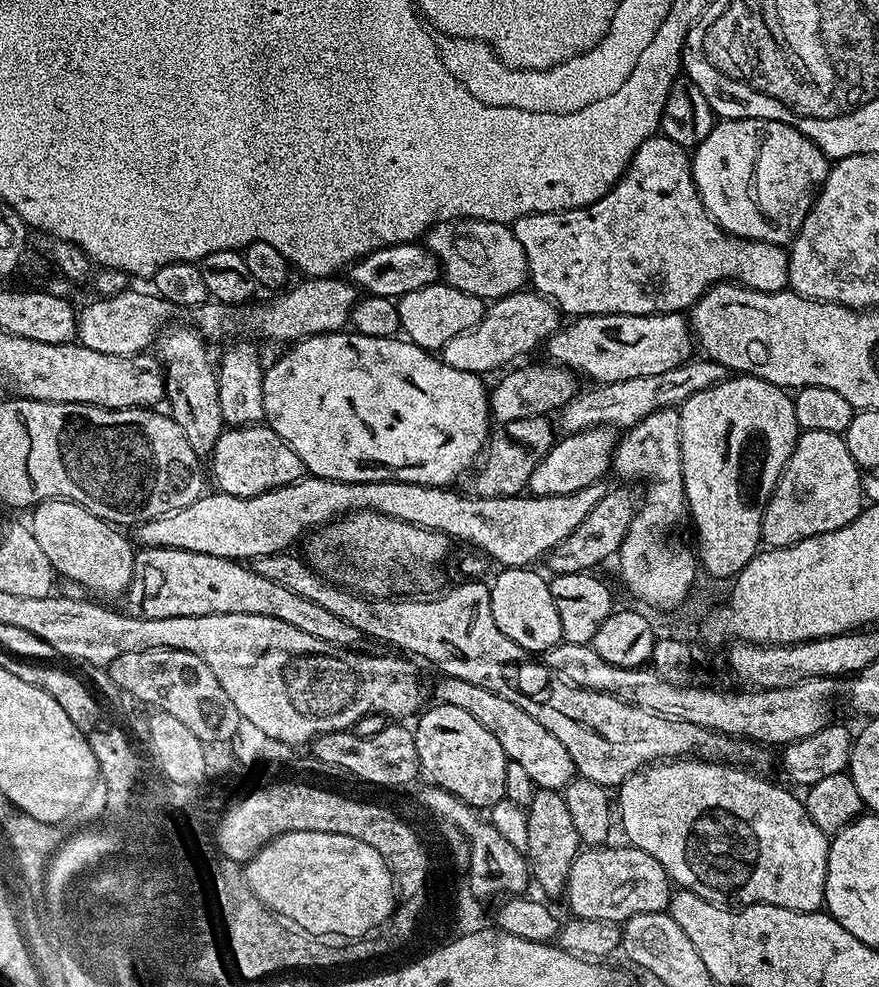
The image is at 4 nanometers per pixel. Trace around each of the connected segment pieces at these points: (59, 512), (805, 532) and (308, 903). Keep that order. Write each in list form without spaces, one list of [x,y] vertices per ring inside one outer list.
[[[43,500],[41,504],[37,504],[31,509],[30,515],[32,515],[30,531],[32,537],[36,539],[39,555],[46,557],[48,563],[59,575],[61,572],[61,577],[78,582],[89,593],[97,592],[100,595],[97,597],[100,598],[116,595],[119,597],[127,589],[130,574],[134,570],[134,544],[129,537],[128,541],[120,533],[123,531],[119,527],[90,514],[90,510],[86,510],[69,500]]]
[[[826,430],[801,431],[762,518],[762,540],[767,547],[785,548],[850,523],[862,511],[862,470],[854,462],[843,435]]]
[[[283,832],[257,848],[243,868],[243,883],[256,899],[261,900],[271,912],[286,917],[289,922],[317,938],[367,937],[371,928],[378,927],[380,923],[381,927],[396,911],[398,897],[388,863],[378,850],[374,850],[374,846],[366,846],[366,842],[358,842],[358,838],[350,838],[346,834]]]

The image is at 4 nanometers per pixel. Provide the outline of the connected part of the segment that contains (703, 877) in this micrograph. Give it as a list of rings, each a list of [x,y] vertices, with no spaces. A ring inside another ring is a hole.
[[[681,758],[679,760],[665,760],[640,768],[630,778],[626,778],[619,785],[618,796],[618,824],[624,827],[624,836],[629,845],[638,850],[646,850],[650,858],[658,858],[662,862],[662,870],[672,879],[673,885],[679,886],[685,892],[693,892],[709,900],[711,904],[721,906],[749,904],[769,904],[782,906],[786,910],[799,912],[819,912],[824,908],[824,891],[826,890],[826,862],[828,861],[828,845],[830,836],[818,828],[811,821],[810,814],[804,808],[804,801],[798,795],[771,784],[768,778],[757,774],[743,766],[726,764],[715,760],[697,760],[695,758]]]

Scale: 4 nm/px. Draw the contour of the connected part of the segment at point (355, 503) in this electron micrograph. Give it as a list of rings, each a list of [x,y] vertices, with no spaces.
[[[305,476],[293,484],[275,488],[250,498],[238,498],[216,490],[211,494],[199,496],[190,506],[182,506],[182,510],[170,510],[170,514],[158,514],[158,518],[143,520],[135,525],[134,540],[137,545],[145,548],[177,548],[178,550],[194,550],[198,554],[214,554],[227,560],[251,562],[260,556],[269,556],[279,552],[288,552],[296,539],[321,524],[336,519],[337,516],[349,512],[370,509],[384,513],[414,525],[434,529],[446,533],[451,539],[468,542],[486,555],[500,563],[504,568],[520,568],[531,565],[532,561],[540,559],[552,551],[552,548],[566,539],[573,530],[582,524],[590,510],[606,496],[610,486],[607,481],[583,487],[566,495],[534,496],[521,494],[519,496],[499,496],[486,498],[475,494],[460,494],[452,488],[426,487],[424,484],[402,483],[400,481],[384,481],[382,483],[342,483],[337,480],[318,479]]]

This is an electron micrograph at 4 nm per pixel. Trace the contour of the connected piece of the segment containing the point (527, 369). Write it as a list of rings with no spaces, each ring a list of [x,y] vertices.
[[[521,363],[516,366],[521,366],[521,368],[513,367],[501,375],[505,376],[497,382],[496,389],[493,387],[490,392],[490,416],[497,425],[514,422],[514,418],[548,416],[565,408],[571,402],[573,396],[577,395],[577,373],[573,372],[571,368],[562,367],[560,364],[543,363]]]

